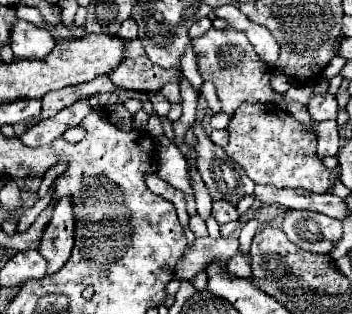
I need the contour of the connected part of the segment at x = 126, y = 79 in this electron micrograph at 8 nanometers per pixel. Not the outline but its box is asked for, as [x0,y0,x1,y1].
[110,39,178,93]

